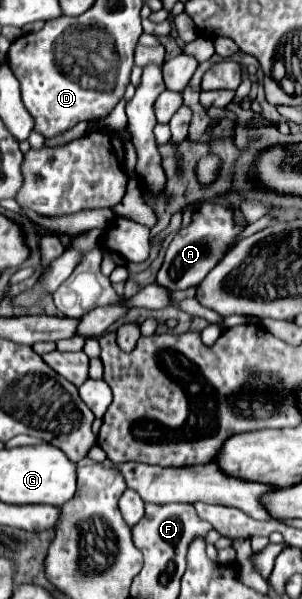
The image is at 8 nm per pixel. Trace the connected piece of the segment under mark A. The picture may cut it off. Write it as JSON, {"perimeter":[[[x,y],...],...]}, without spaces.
{"perimeter":[[[203,205],[199,211],[193,213],[191,225],[181,229],[169,243],[163,267],[159,269],[159,275],[157,275],[157,283],[171,291],[199,285],[205,279],[205,275],[223,259],[223,255],[229,251],[231,241],[239,233],[241,229],[235,225],[231,209],[225,209],[221,205]]]}

